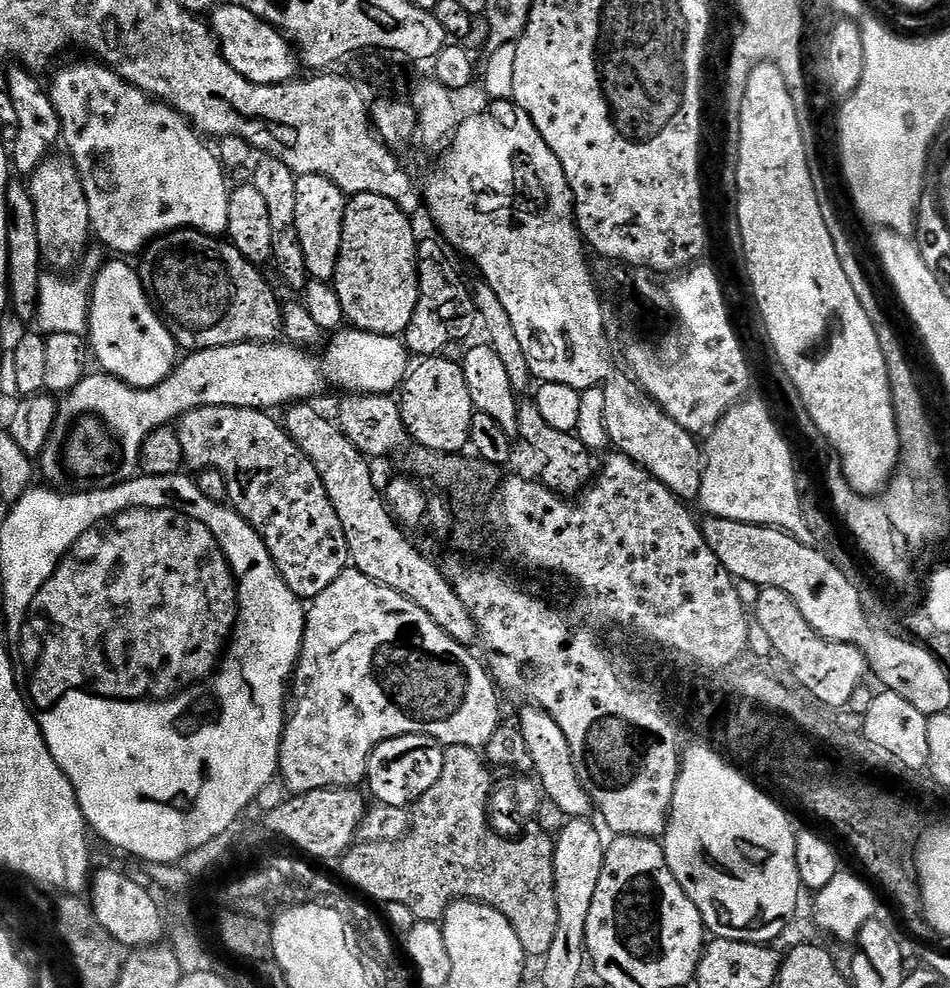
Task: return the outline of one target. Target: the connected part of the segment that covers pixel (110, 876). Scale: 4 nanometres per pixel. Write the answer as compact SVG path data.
M104 868L100 873L97 871L90 880L90 903L92 912L106 926L106 930L123 944L125 949L135 950L145 946L151 946L161 939L166 932L166 920L160 917L160 908L156 900L136 880L115 872L112 868Z

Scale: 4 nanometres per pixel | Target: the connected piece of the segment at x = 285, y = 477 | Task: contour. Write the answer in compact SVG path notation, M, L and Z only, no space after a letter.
M206 406L190 410L178 421L182 454L189 469L213 468L226 478L231 507L264 539L266 550L270 550L270 558L274 558L274 566L278 566L278 574L282 574L286 586L294 590L300 601L310 602L349 567L346 534L334 506L330 506L330 494L326 494L318 470L314 470L310 458L288 437L281 421L268 416L271 415L267 411L258 408Z

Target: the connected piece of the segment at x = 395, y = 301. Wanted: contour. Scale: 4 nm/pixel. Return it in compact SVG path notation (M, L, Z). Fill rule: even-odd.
M358 194L345 203L342 246L338 254L334 287L338 302L342 302L345 321L351 327L383 336L399 337L410 326L410 318L414 318L420 297L420 283L416 273L418 235L412 229L412 223L405 212L400 212L398 206L390 202L390 198L382 198L382 194Z

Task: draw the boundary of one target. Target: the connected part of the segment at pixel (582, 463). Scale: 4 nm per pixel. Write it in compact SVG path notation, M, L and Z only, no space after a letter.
M528 398L528 401L523 401L520 404L518 430L520 431L519 439L525 440L544 459L538 479L552 492L558 492L565 498L572 498L583 492L585 487L592 483L594 479L594 468L592 472L593 449L586 447L575 432L554 430L554 426L550 426L550 422L546 422L546 418L542 418L535 399Z

